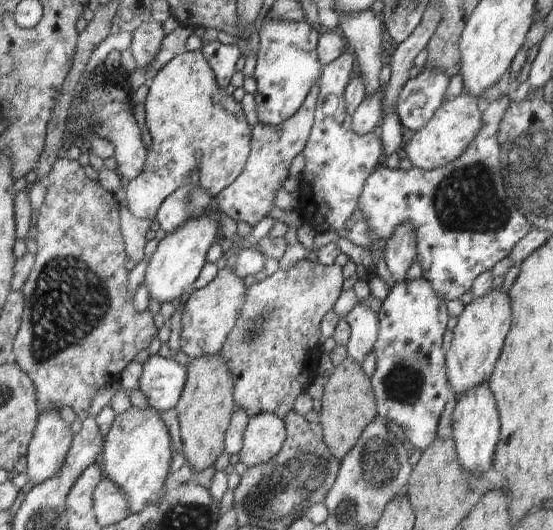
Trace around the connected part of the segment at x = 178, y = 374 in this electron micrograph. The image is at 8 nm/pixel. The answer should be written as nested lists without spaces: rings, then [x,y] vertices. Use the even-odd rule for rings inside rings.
[[[159,354],[149,356],[149,359],[142,365],[142,374],[139,378],[138,390],[147,398],[151,408],[158,411],[170,410],[176,407],[181,397],[186,379],[187,367],[179,364],[172,357],[164,358]]]

